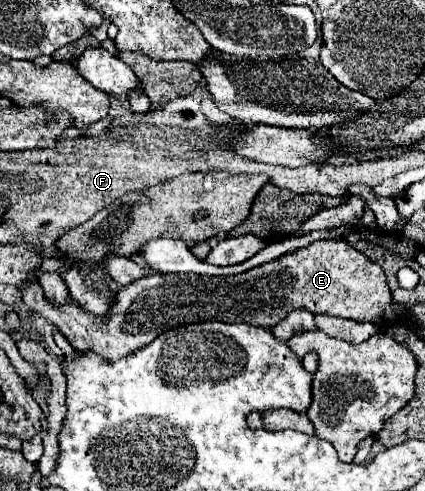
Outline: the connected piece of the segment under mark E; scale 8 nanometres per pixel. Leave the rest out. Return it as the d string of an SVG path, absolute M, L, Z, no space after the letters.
M316 240L306 248L284 254L268 264L252 268L236 276L198 276L198 274L152 274L124 286L116 294L116 304L110 308L110 320L102 322L86 314L76 302L54 306L44 298L42 286L24 288L24 304L52 322L80 354L96 352L108 362L148 346L158 334L174 326L192 322L246 322L250 326L274 328L292 310L308 310L356 322L372 322L378 328L398 324L398 314L392 316L392 298L384 270L366 254L358 252L344 240Z

